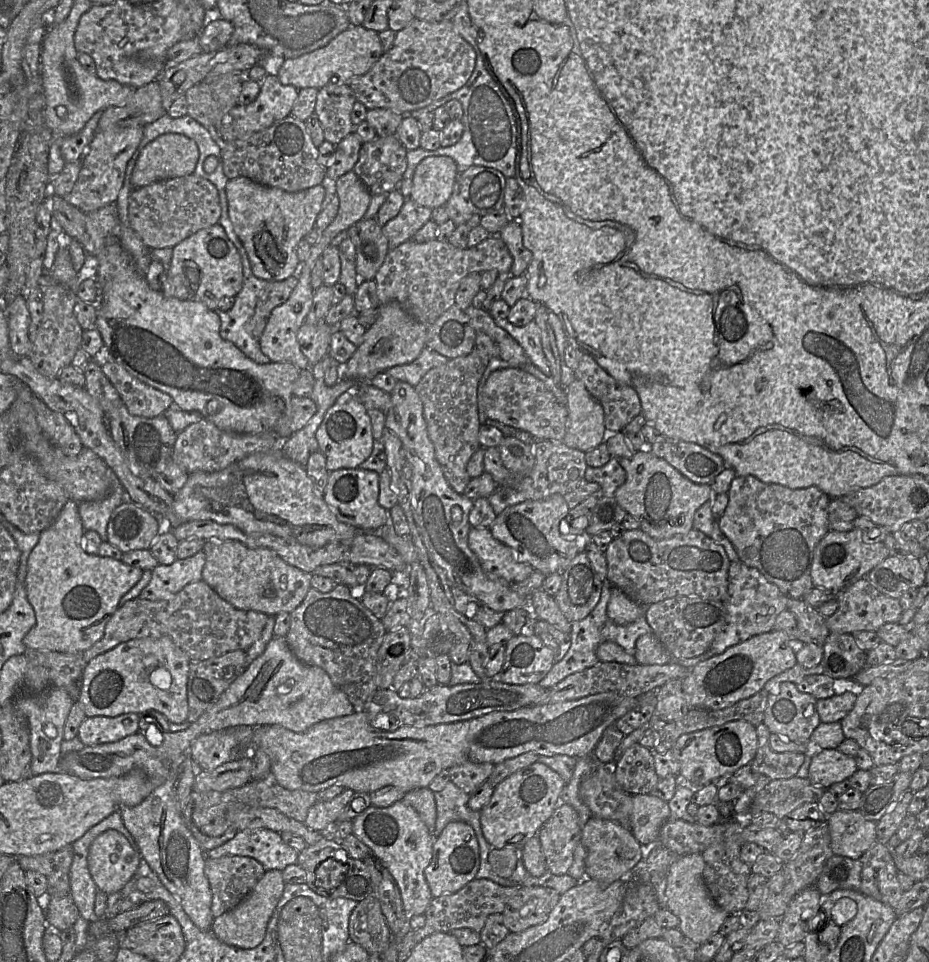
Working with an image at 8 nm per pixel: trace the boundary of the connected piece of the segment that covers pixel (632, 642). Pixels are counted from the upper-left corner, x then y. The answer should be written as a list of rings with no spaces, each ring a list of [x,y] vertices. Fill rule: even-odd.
[[[605,580],[600,600],[592,612],[586,618],[572,622],[572,629],[570,632],[571,646],[564,658],[559,662],[555,662],[547,675],[539,682],[539,685],[544,689],[555,686],[573,673],[580,672],[597,665],[600,661],[597,658],[596,650],[601,643],[606,641],[615,642],[628,654],[634,656],[637,639],[644,634],[652,632],[645,614],[645,608],[649,605],[643,605],[644,613],[636,621],[628,625],[617,625],[608,618],[607,605],[610,600],[613,587],[615,586],[610,581]]]

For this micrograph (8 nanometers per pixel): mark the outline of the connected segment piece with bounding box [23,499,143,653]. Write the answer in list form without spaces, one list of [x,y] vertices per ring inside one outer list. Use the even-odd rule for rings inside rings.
[[[68,499],[55,521],[40,532],[40,538],[32,549],[25,578],[26,595],[34,609],[36,623],[23,638],[27,648],[82,653],[102,638],[105,625],[119,607],[122,596],[141,578],[143,570],[108,556],[90,554],[84,550],[85,529],[79,515],[78,502]]]

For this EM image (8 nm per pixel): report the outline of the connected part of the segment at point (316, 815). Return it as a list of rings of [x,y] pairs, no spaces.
[[[350,788],[344,790],[328,801],[317,801],[308,810],[304,824],[312,830],[330,832],[337,823],[337,818],[343,808],[348,804],[355,791]]]

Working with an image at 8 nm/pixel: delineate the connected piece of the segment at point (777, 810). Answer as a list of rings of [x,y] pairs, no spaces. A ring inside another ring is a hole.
[[[797,776],[788,779],[770,780],[756,793],[749,815],[772,813],[783,820],[790,812],[806,803],[817,803],[824,789],[813,785],[808,778]]]

